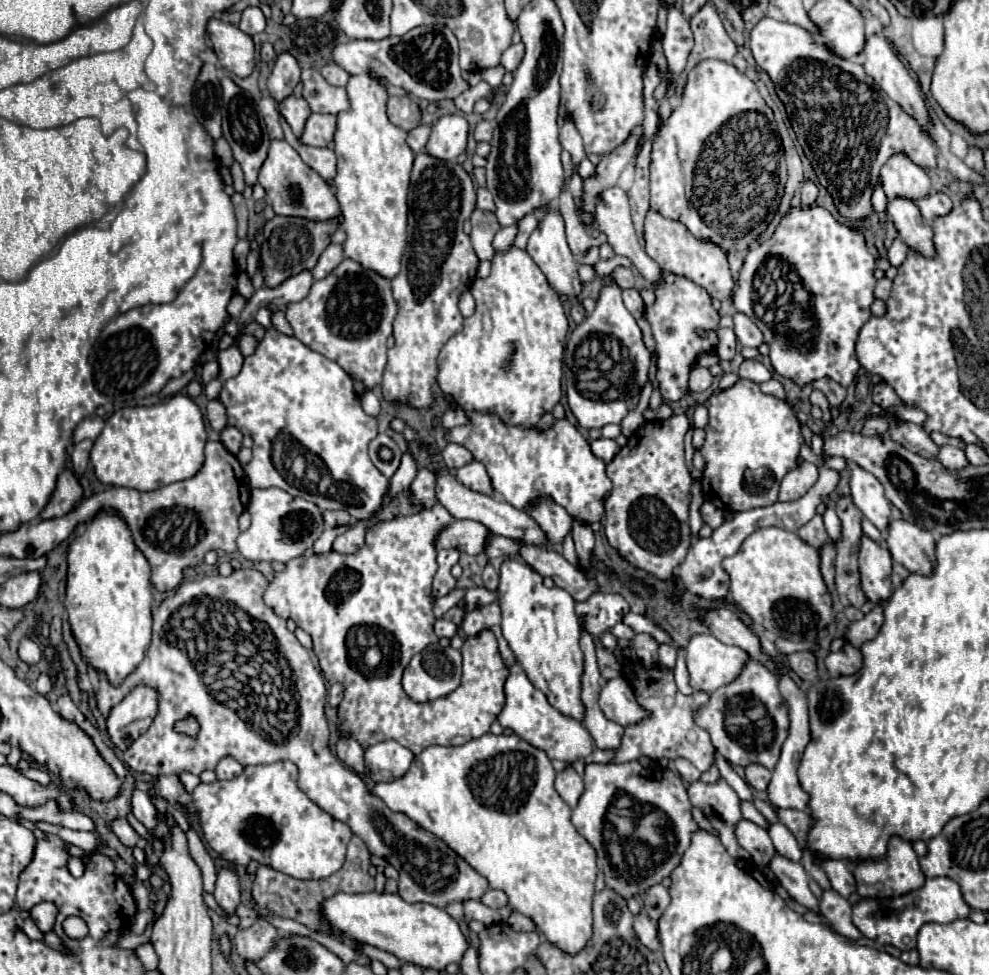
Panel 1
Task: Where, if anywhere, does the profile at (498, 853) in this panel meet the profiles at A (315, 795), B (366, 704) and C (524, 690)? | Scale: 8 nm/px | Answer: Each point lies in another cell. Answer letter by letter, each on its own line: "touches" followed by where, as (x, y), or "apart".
A: touches (432, 834)
B: touches (452, 745)
C: touches (532, 745)

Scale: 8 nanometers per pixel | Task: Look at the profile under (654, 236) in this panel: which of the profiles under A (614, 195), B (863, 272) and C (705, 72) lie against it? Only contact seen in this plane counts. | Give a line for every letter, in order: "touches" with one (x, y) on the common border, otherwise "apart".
A: touches (652, 258)
B: touches (732, 289)
C: touches (688, 229)

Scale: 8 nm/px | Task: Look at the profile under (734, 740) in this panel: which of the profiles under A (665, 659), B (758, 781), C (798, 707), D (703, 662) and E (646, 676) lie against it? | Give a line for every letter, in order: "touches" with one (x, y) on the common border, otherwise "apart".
A: apart
B: touches (761, 765)
C: touches (789, 722)
D: touches (732, 681)
E: touches (701, 726)

